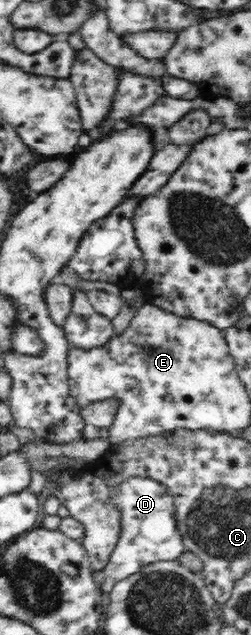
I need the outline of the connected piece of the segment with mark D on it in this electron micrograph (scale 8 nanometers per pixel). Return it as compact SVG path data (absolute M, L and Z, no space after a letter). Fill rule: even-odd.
M133 477L119 487L115 502L123 514L123 529L107 565L102 569L105 579L101 587L107 593L112 591L116 581L141 571L142 567L154 561L177 560L185 551L174 520L174 505L160 483L146 477Z

